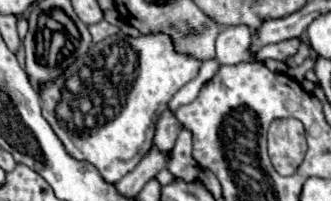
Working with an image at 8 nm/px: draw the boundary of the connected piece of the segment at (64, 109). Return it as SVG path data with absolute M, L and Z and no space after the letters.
M114 34L96 46L92 44L90 50L54 82L54 86L48 86L42 92L42 114L72 158L90 162L108 184L116 184L152 150L156 122L168 108L170 98L198 74L200 64L202 62L196 58L176 54L166 34L148 34L140 38Z

